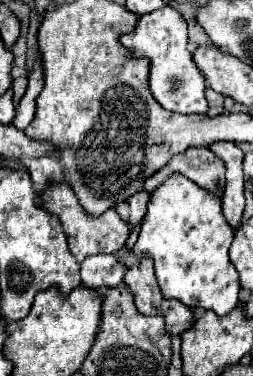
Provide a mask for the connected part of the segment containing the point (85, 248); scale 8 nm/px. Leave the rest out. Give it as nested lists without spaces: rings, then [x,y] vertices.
[[[50,183],[42,191],[40,197],[44,201],[42,207],[46,211],[52,211],[60,219],[62,229],[68,237],[68,249],[76,257],[76,261],[82,261],[84,257],[98,255],[98,253],[110,253],[112,255],[112,253],[118,253],[124,247],[124,243],[128,239],[128,233],[130,233],[130,227],[120,219],[120,215],[114,209],[108,209],[98,217],[88,215],[68,183]]]

